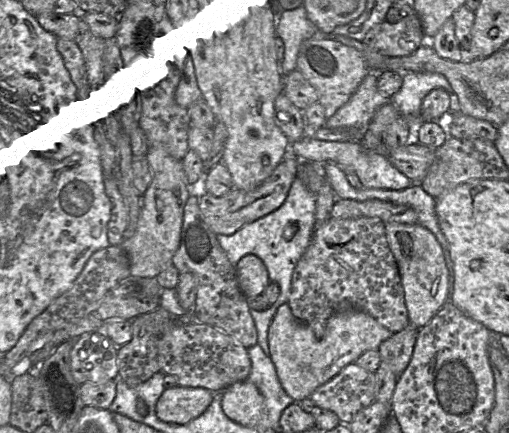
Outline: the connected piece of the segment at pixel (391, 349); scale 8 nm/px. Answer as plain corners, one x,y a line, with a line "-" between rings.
409,324
379,345
381,362
389,365
398,376
405,371
411,360
419,330

